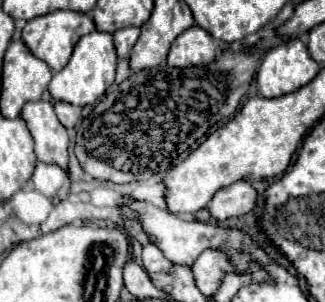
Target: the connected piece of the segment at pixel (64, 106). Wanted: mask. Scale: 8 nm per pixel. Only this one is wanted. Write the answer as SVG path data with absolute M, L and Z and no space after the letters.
M54 102L54 110L56 110L58 120L66 128L72 128L80 120L80 116L82 116L82 108L74 106L74 104L68 104L68 102Z

